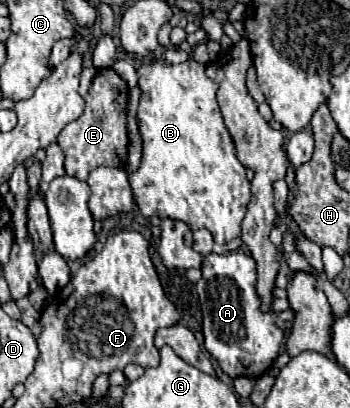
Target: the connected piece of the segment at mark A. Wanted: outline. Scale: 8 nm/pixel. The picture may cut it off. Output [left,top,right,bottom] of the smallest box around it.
[197,251,283,379]

